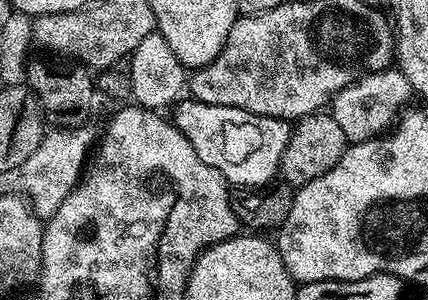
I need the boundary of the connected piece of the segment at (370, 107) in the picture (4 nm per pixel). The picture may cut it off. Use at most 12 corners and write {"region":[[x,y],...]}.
{"region":[[397,68],[366,72],[332,97],[349,142],[391,127],[411,94]]}

